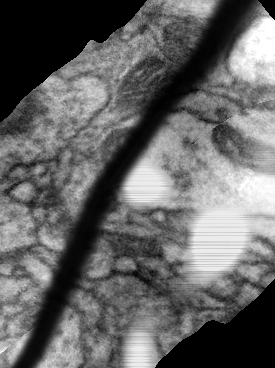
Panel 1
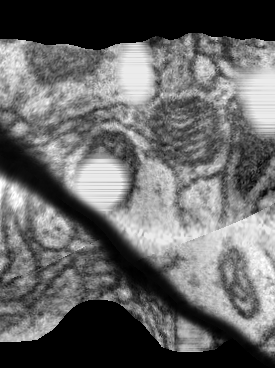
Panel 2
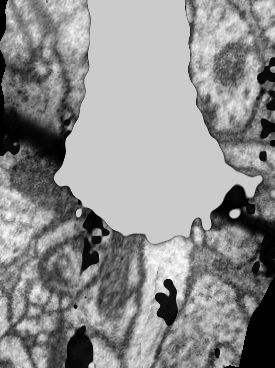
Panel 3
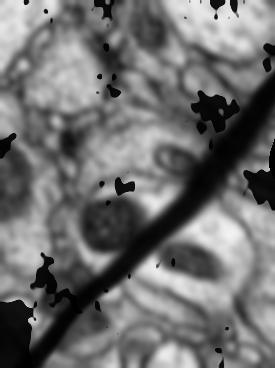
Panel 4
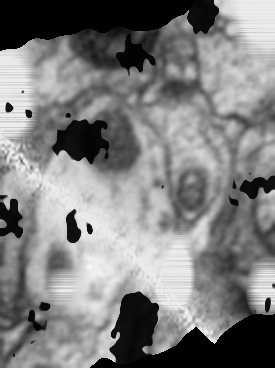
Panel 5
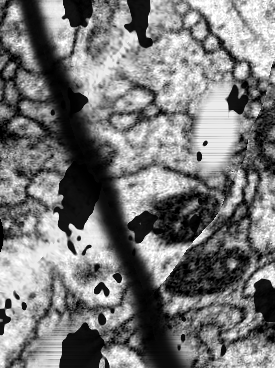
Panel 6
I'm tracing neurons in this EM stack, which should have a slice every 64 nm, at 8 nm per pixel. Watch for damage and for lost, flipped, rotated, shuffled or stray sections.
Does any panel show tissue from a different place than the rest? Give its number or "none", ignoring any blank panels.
3

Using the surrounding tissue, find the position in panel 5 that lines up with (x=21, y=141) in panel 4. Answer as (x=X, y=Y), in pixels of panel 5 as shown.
(x=162, y=46)

